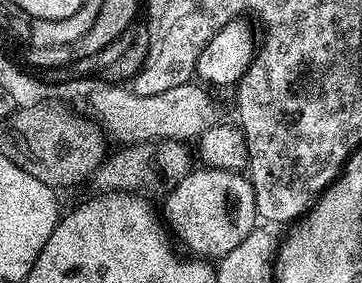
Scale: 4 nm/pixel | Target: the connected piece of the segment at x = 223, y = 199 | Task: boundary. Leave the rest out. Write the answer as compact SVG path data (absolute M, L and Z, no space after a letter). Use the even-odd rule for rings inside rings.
M210 168L192 169L166 195L166 219L170 225L183 233L183 238L199 256L215 254L222 256L233 252L245 236L257 225L255 191L250 181L242 173L233 170ZM207 253L207 254L203 254Z

